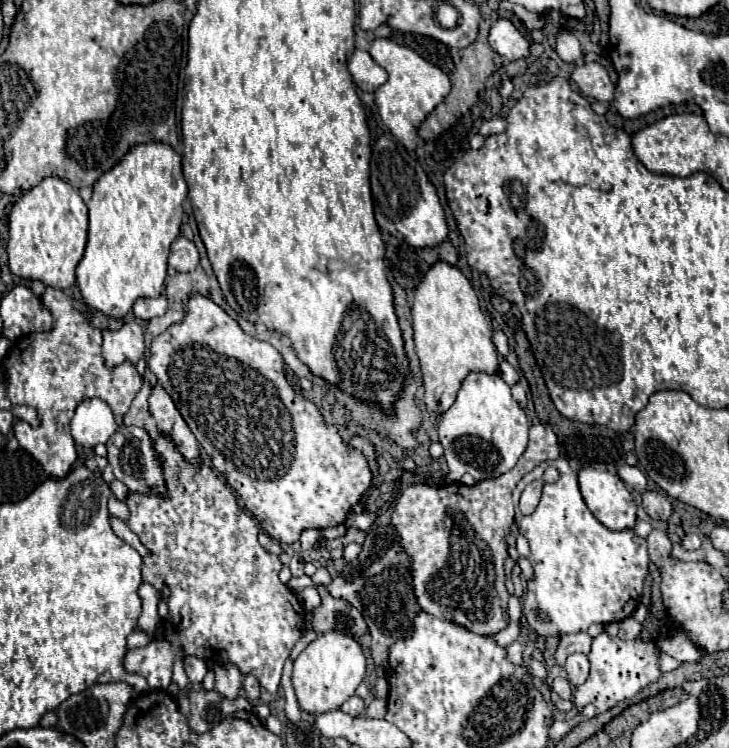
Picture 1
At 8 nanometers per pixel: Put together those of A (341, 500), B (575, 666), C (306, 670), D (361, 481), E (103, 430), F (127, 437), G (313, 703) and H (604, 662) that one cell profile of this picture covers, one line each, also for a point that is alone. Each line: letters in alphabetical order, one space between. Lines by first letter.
A D
B
C G
E
F
H

